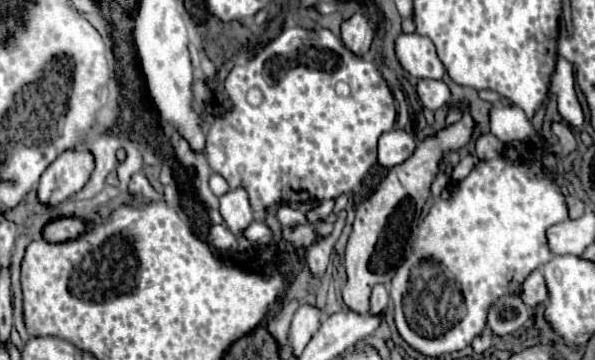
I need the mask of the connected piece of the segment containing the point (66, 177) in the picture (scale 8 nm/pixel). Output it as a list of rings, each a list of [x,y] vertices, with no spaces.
[[[65,151],[41,175],[37,189],[39,203],[59,205],[83,189],[93,171],[93,157],[89,151]]]

